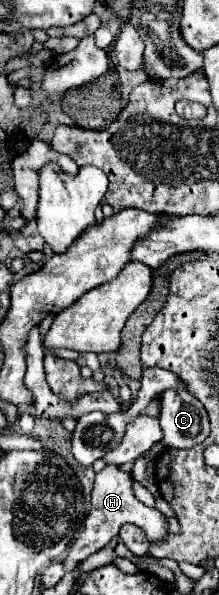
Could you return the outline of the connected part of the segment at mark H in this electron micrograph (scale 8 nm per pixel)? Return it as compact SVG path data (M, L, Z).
M106 465L100 473L96 473L96 483L94 483L94 489L92 489L92 507L90 507L90 513L86 515L86 519L84 519L84 529L78 531L78 537L72 543L68 557L64 559L64 569L66 571L74 571L78 567L78 563L82 563L86 557L90 557L92 553L102 549L106 543L110 543L124 523L134 523L134 525L142 527L152 543L166 537L168 529L166 529L164 515L156 509L146 507L142 501L138 501L136 495L134 495L132 483L134 483L132 475L122 471L116 465Z

